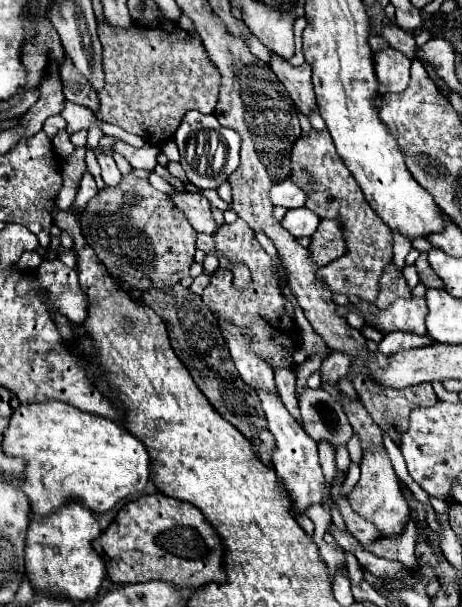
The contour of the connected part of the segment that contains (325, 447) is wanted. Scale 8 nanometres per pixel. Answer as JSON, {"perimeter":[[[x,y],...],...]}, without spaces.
{"perimeter":[[[319,441],[319,457],[321,457],[321,467],[327,479],[327,487],[331,487],[331,481],[337,473],[335,467],[335,447],[329,441]]]}

